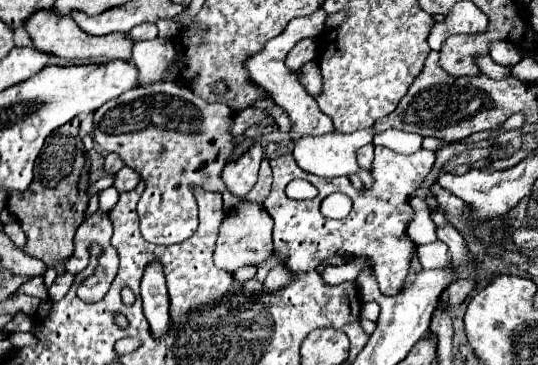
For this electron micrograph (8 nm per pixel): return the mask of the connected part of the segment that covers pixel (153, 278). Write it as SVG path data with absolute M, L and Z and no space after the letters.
M151 262L149 266L145 266L141 282L141 298L151 332L155 334L155 338L161 338L171 328L169 300L167 300L165 274L161 270L161 262Z

